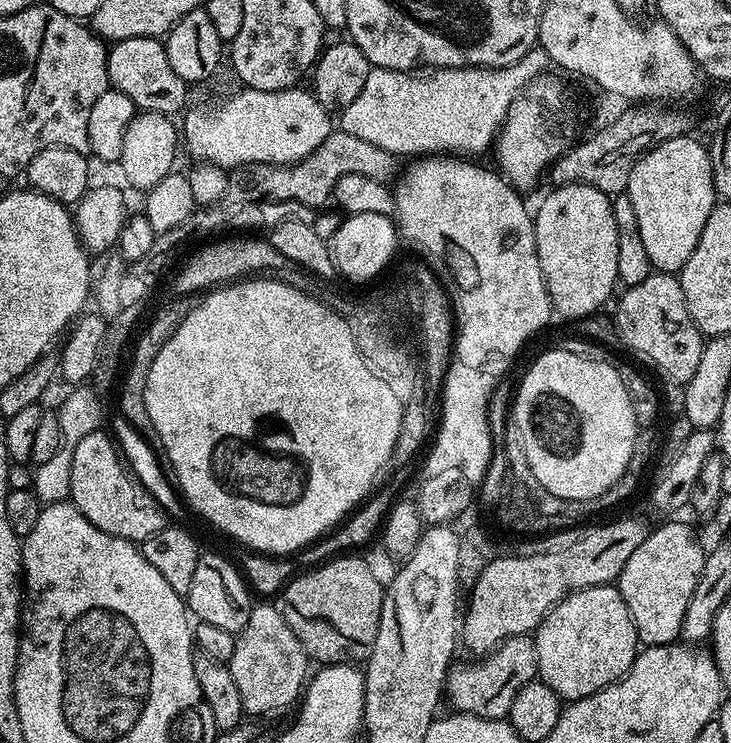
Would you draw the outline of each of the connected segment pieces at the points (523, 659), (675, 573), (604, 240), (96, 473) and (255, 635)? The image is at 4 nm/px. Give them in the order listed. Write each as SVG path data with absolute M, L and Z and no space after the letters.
M531 635L510 636L503 644L493 648L486 656L473 659L473 664L453 663L448 669L448 678L446 681L446 700L453 704L456 712L471 712L474 716L490 718L491 720L505 719L514 702L514 694L522 690L531 680L537 679L536 671L536 642Z
M688 524L653 527L642 546L630 554L626 566L622 566L618 587L626 602L626 610L630 610L630 618L636 627L636 639L641 645L675 644L681 639L686 606L690 606L694 586L698 586L705 555L705 549L700 549Z
M562 184L551 189L553 192L545 198L540 204L540 209L535 209L534 223L536 226L536 249L538 250L538 262L542 266L542 274L546 282L546 290L549 298L552 299L552 307L555 315L569 316L572 322L580 319L581 316L591 316L599 313L600 308L608 299L613 299L612 291L618 288L618 226L614 226L614 210L612 209L612 200L602 190L594 186L585 184Z
M107 431L86 434L86 438L74 446L74 458L70 462L70 490L71 503L82 510L98 530L106 530L106 534L142 542L150 538L150 534L158 534L158 530L166 527L164 509L128 467L116 440Z
M272 602L260 603L253 607L243 630L236 633L234 658L230 658L227 665L230 674L234 674L242 706L249 717L268 716L283 708L291 709L301 699L310 676L310 658L304 653L294 630L290 630L283 611L277 605L275 608Z

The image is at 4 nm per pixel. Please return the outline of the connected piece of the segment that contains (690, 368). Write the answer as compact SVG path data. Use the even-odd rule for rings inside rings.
M653 271L646 282L638 282L638 286L624 288L624 297L617 299L614 319L620 331L621 341L629 344L636 352L652 359L652 364L668 380L679 386L688 385L698 362L702 360L702 350L706 340L700 335L698 326L694 326L694 318L690 318L690 310L686 310L686 298L682 294L682 286L675 275Z

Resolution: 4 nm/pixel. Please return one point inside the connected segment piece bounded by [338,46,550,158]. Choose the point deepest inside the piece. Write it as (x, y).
(448, 110)

